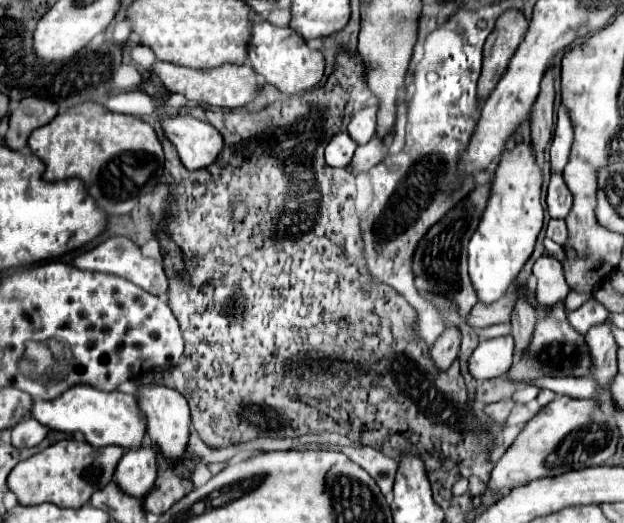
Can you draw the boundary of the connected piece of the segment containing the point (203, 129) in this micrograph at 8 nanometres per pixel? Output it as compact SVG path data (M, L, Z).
M188 113L164 117L162 127L166 137L174 143L178 157L188 171L208 169L216 163L224 147L224 139L216 127L198 121Z

